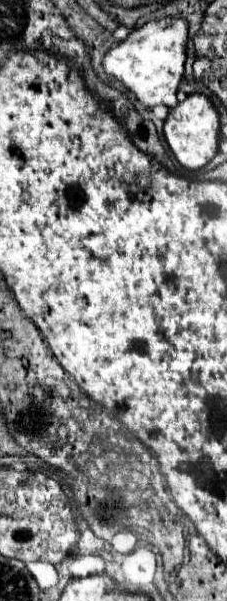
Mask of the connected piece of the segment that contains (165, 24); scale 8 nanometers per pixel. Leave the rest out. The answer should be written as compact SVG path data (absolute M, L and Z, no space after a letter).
M154 19L132 31L124 41L116 43L104 57L104 69L112 77L120 79L146 107L166 105L176 107L176 91L184 77L186 63L186 45L188 45L188 21L186 19Z

